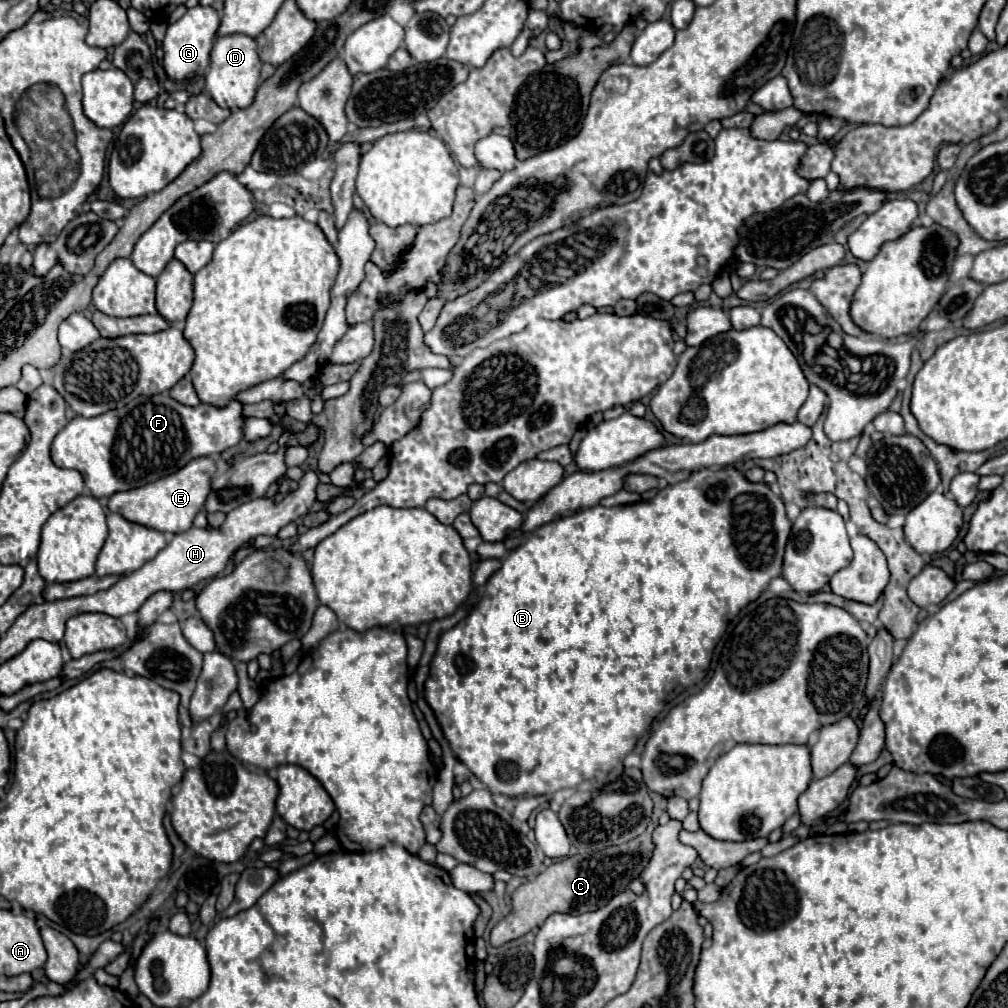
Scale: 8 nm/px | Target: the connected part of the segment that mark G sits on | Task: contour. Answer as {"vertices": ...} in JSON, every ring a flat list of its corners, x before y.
{"vertices":[[212,6,188,8,188,12,178,22,170,24,162,40,162,50,164,50,162,66,168,78,182,82,192,76,206,76,208,64,210,64,210,52,212,52,218,28,220,28,220,18]]}

